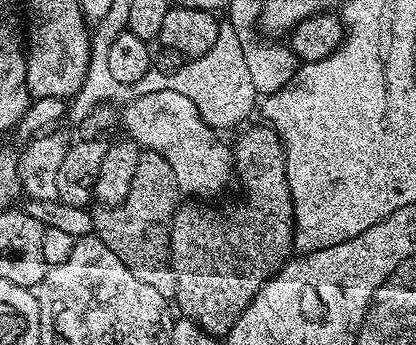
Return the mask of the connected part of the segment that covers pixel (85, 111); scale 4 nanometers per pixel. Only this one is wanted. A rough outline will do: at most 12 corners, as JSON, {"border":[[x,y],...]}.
{"border":[[233,20],[170,73],[117,80],[91,42],[84,85],[67,106],[81,126],[97,107],[164,91],[188,97],[217,131],[257,108]]}

